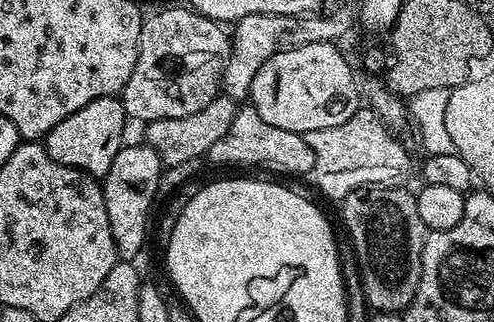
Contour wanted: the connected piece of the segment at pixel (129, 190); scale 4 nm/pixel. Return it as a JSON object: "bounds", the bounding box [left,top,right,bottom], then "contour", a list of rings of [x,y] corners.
{"bounds":[104,143,163,261],"contour":[[[140,143],[122,147],[119,155],[115,155],[115,163],[111,163],[111,171],[104,175],[107,219],[111,223],[117,256],[122,261],[137,259],[145,245],[145,236],[149,233],[149,212],[152,211],[153,201],[157,197],[162,172],[163,166],[156,150],[149,144]]]}

